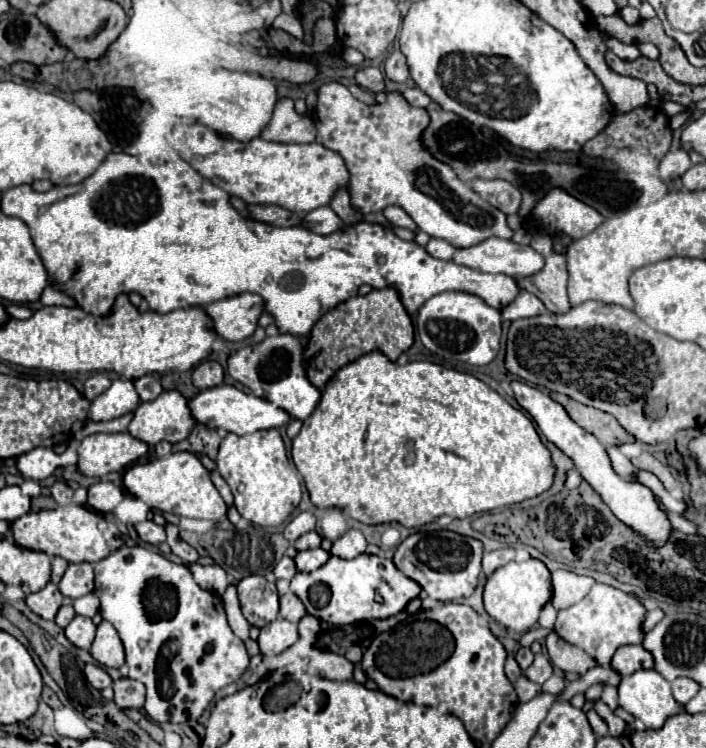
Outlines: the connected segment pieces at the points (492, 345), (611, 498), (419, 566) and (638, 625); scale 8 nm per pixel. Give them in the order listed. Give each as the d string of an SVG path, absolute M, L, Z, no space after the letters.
M446 291L428 299L416 317L416 331L424 347L444 359L456 359L470 365L488 365L500 351L502 317L500 311L486 305L482 297L464 291Z
M510 381L510 387L514 391L518 405L528 415L532 415L532 419L536 421L536 425L540 427L544 437L548 441L552 441L558 449L562 449L574 461L582 479L600 493L600 497L612 509L612 513L616 513L616 517L620 517L620 521L624 521L626 525L632 525L632 529L636 529L638 533L644 533L648 537L648 541L654 543L656 547L664 545L664 541L668 541L668 537L670 537L672 525L670 525L666 513L658 509L658 503L654 501L654 493L648 487L644 487L642 483L630 483L630 481L620 479L614 473L608 453L602 447L602 443L596 437L592 437L592 433L588 433L580 425L576 425L570 419L570 415L566 413L566 409L560 403L556 403L548 393L536 389L532 385L526 385L524 381Z
M418 531L408 535L394 553L394 565L410 579L414 579L432 599L456 601L474 593L482 573L482 541L458 535L454 531Z
M596 583L582 601L558 611L554 631L564 641L584 649L600 665L608 667L612 661L612 655L616 653L618 647L640 645L644 641L642 623L644 623L646 615L648 615L648 609L638 599L626 595L624 591L620 591L616 587Z

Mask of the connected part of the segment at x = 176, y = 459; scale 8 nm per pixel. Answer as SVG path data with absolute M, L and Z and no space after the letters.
M178 451L168 457L154 459L146 465L132 465L130 469L126 469L122 483L128 493L142 499L146 505L166 513L192 519L220 519L226 515L226 505L216 487L212 485L210 473L206 471L196 453Z

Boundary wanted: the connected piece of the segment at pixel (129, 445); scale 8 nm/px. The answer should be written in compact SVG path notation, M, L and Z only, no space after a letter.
M128 431L124 433L94 433L82 439L78 449L78 471L88 477L102 477L112 471L122 471L130 467L134 461L138 461L142 455L148 453L148 445L136 437L132 437Z

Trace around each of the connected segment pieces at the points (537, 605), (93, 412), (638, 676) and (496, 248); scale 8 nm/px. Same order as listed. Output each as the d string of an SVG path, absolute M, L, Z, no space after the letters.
M538 559L506 563L504 567L492 573L484 587L484 607L488 615L512 631L528 631L532 625L536 625L542 607L550 601L550 597L552 597L550 571Z
M128 379L112 381L110 389L106 389L100 397L90 403L90 419L92 421L110 421L132 413L140 403L140 397L134 389L134 383Z
M640 669L618 685L620 705L646 729L660 729L664 721L684 711L670 689L670 683L654 669Z
M490 237L488 241L482 241L480 245L474 245L472 249L456 249L440 239L430 239L424 247L432 257L440 257L444 261L456 261L460 265L468 265L472 269L480 269L484 273L502 273L512 279L524 279L534 273L538 273L544 267L544 257L536 253L530 245L520 245L514 241L500 241L498 237Z

